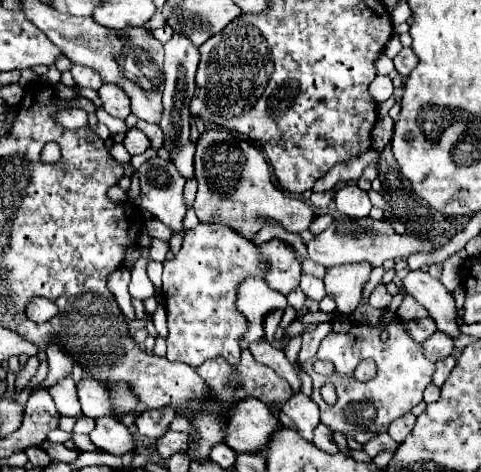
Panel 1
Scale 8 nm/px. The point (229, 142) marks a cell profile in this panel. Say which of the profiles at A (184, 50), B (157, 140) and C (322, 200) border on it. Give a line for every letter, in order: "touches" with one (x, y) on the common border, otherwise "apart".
A: touches (193, 161)
B: apart
C: touches (312, 207)

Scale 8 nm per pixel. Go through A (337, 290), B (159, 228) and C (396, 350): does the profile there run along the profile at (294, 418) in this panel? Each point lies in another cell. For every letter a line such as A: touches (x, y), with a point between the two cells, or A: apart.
A: apart
B: apart
C: touches (317, 407)

